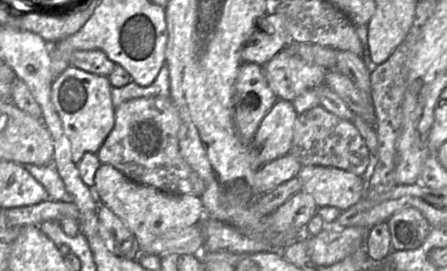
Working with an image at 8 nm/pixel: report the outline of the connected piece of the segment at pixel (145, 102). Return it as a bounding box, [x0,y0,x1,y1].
[97,97,205,196]

